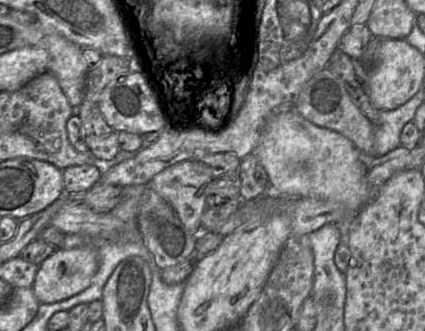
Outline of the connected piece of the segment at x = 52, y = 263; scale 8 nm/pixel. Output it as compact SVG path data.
M88 246L72 249L56 248L40 265L32 290L40 303L55 303L86 289L98 269L97 251Z

